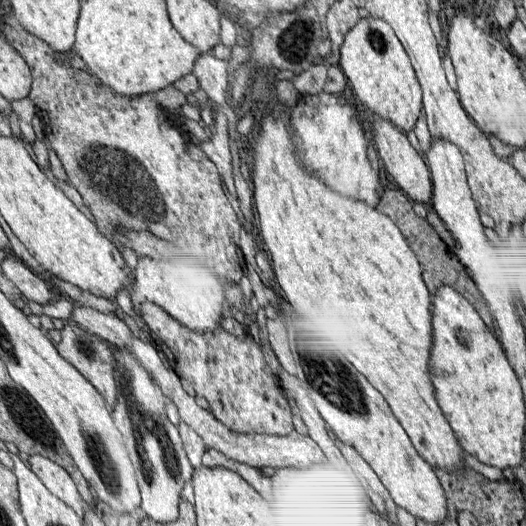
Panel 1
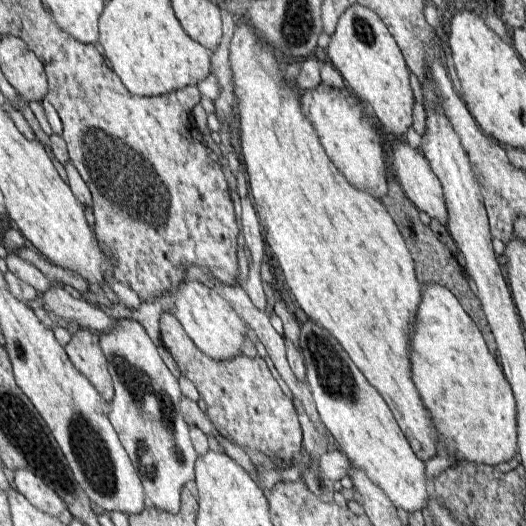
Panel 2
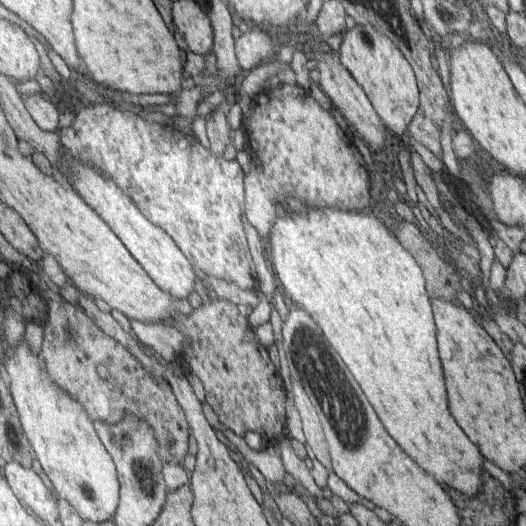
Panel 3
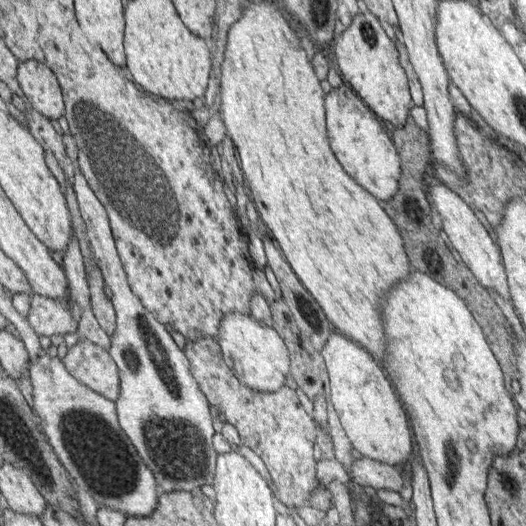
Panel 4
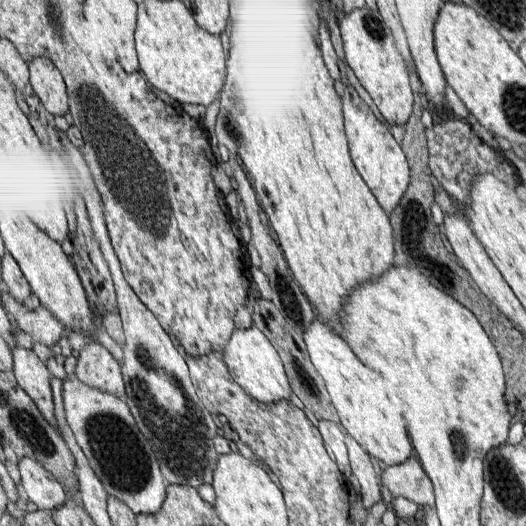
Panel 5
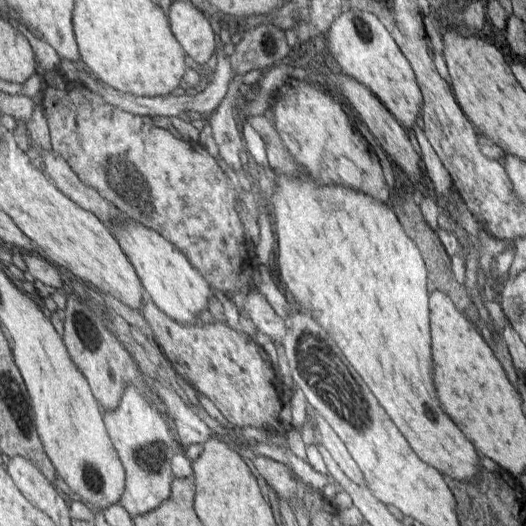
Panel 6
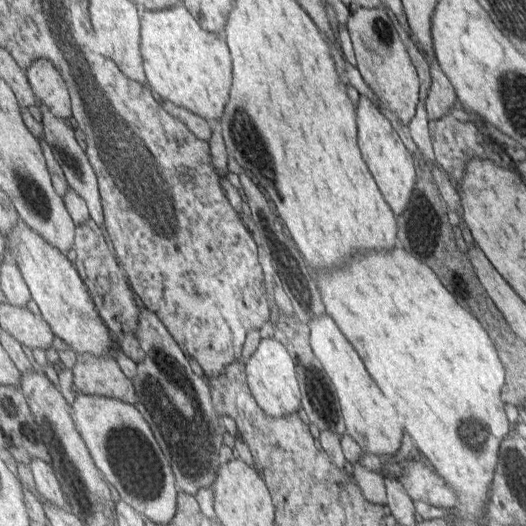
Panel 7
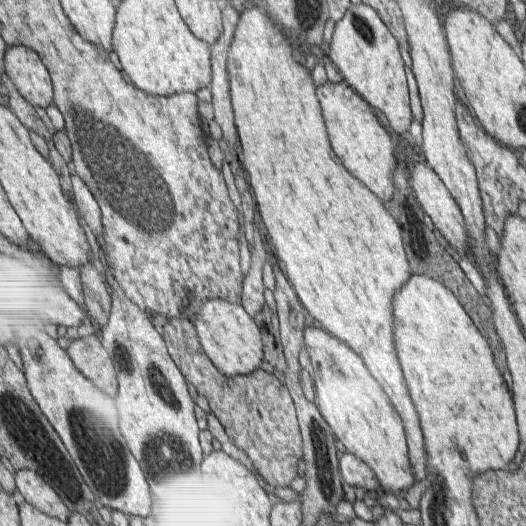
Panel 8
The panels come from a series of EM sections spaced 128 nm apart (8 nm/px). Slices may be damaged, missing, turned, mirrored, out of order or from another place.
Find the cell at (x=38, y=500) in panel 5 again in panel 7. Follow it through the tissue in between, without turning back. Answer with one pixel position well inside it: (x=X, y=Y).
(x=48, y=486)

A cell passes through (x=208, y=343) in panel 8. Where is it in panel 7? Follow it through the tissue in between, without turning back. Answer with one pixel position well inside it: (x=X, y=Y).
(x=273, y=377)

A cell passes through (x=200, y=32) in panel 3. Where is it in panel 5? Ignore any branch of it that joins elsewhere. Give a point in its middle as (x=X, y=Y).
(x=212, y=9)

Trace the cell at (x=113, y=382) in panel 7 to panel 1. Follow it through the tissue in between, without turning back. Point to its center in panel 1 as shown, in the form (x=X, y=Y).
(x=94, y=357)

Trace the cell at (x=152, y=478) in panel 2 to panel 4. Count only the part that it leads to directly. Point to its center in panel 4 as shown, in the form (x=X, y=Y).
(x=167, y=414)

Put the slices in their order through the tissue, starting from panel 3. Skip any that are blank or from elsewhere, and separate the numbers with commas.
3, 6, 1, 2, 8, 4, 5, 7

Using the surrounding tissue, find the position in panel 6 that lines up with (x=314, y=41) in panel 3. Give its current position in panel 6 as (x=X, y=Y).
(x=307, y=32)

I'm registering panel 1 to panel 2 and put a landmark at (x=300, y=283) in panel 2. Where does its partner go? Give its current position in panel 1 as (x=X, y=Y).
(x=297, y=286)

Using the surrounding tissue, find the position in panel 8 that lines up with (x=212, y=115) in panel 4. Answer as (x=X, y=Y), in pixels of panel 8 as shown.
(x=217, y=116)

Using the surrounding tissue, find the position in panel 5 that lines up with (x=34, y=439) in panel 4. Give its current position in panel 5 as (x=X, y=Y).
(x=51, y=440)

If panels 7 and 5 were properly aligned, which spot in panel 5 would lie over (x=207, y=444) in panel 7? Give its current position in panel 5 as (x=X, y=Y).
(x=206, y=438)

